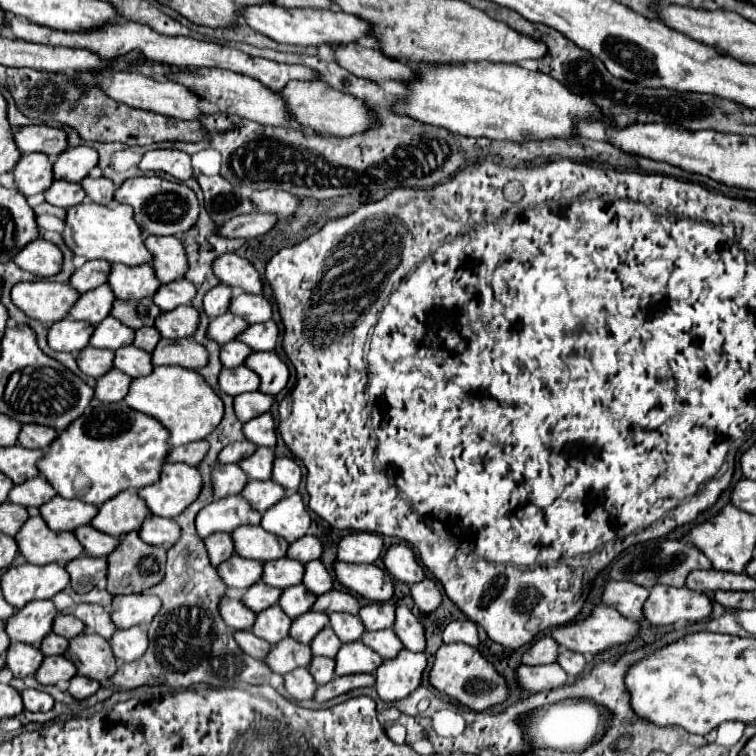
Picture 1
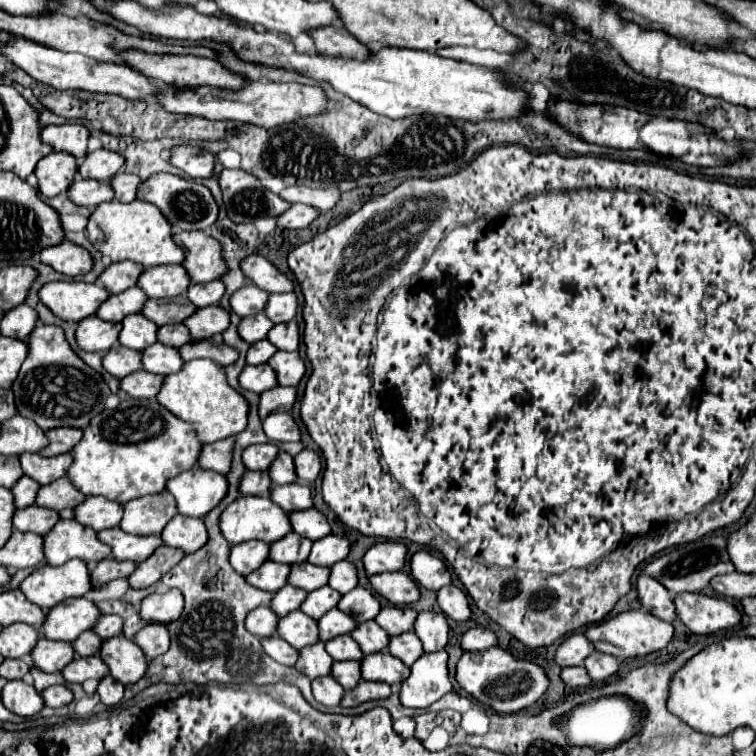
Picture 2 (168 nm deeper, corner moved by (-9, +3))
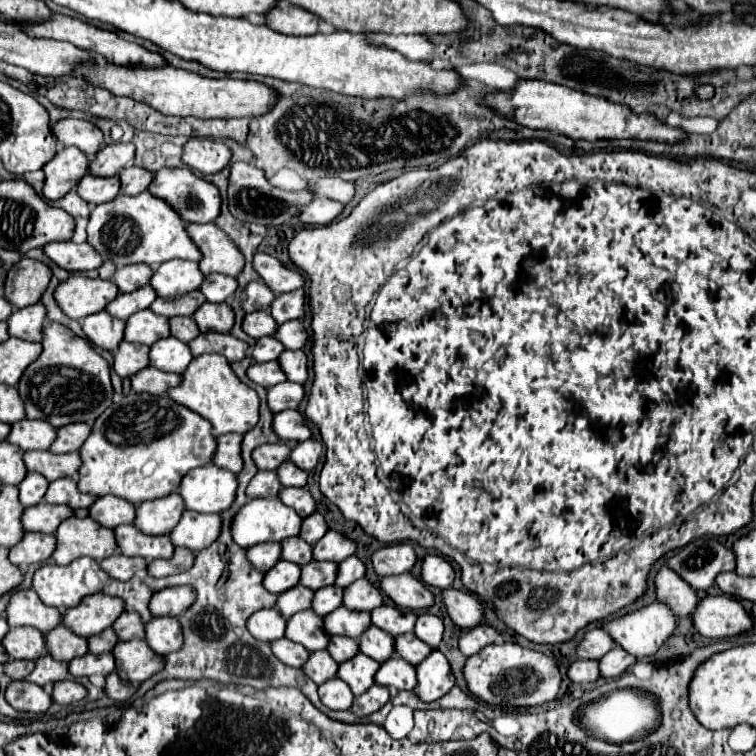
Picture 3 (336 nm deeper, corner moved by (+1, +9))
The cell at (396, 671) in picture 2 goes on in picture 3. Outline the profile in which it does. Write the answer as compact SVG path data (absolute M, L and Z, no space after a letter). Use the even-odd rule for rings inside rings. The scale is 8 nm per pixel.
M394 655L390 661L382 663L382 669L378 669L376 683L384 687L396 687L398 691L414 691L418 685L416 667Z

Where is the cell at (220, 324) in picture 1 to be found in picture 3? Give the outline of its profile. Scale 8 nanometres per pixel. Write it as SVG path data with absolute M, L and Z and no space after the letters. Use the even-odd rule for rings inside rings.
M258 311L258 313L248 313L248 315L246 315L242 329L244 329L250 337L260 339L260 337L264 337L264 335L274 335L276 329L278 329L278 323L272 319L270 313Z

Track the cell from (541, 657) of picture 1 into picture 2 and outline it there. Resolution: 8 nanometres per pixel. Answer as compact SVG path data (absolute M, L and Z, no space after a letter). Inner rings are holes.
M574 631L574 633L566 635L564 641L558 645L558 649L554 653L554 661L560 667L582 665L584 659L588 657L588 653L592 653L592 651L594 651L592 643L588 643L588 639L580 631Z

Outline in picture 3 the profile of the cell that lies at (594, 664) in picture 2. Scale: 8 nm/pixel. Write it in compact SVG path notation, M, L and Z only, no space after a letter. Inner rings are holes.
M614 647L610 653L606 653L606 657L600 659L600 669L606 679L614 679L620 677L634 663L636 663L634 655L626 653L622 647Z

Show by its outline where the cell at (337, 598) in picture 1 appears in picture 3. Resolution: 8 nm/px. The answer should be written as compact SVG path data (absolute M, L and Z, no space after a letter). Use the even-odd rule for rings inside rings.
M358 579L344 589L344 605L354 611L372 611L384 603L382 591L368 579Z

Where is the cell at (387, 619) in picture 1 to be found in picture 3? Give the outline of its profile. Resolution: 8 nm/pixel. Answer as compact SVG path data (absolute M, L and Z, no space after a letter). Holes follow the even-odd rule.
M382 605L372 611L372 623L392 635L410 633L414 629L416 617L418 615L414 611L406 611L400 607L388 607L388 605Z

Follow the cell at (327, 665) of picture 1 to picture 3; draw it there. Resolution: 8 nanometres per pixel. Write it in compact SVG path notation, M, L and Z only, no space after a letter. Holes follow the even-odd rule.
M358 653L358 657L352 657L350 661L344 661L338 669L338 677L342 681L346 681L352 689L352 693L358 697L362 693L366 693L366 689L370 689L376 681L374 675L380 669L380 663L374 661L372 657Z

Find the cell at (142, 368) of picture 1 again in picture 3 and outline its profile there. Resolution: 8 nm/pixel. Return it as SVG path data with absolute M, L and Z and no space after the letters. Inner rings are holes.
M168 337L162 341L156 341L154 347L150 347L150 365L162 371L174 371L174 373L184 373L186 367L192 361L192 353L188 343Z

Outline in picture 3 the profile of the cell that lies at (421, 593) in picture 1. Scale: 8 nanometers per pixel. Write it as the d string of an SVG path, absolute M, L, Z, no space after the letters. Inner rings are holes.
M446 589L444 603L446 603L450 619L458 627L474 629L476 625L484 623L484 605L476 595L456 591L456 589Z

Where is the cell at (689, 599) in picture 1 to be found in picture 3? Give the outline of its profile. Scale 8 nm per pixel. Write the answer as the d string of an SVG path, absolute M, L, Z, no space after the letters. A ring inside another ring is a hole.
M728 595L702 599L698 609L694 609L692 619L698 633L708 639L736 637L752 629L750 613L742 607L740 601Z

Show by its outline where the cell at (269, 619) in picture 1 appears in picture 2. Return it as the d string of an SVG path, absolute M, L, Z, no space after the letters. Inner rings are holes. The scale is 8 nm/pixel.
M298 609L278 619L276 635L288 641L294 649L300 649L300 647L306 647L308 643L318 641L318 627L314 619L310 619Z

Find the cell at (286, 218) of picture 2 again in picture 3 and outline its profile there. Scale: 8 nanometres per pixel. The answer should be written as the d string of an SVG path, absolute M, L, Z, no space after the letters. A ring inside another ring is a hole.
M316 197L306 209L302 209L300 219L308 225L326 225L338 219L338 215L344 211L344 205L340 201L332 201L326 197Z

